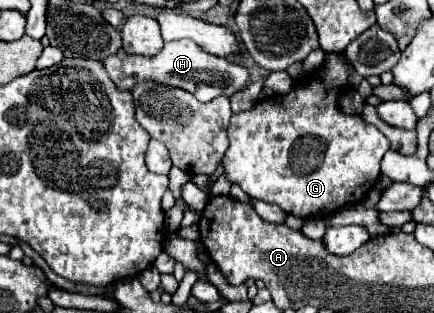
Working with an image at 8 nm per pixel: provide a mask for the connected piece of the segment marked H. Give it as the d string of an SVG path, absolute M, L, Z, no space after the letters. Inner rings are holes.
M190 39L166 43L162 53L158 53L158 57L128 57L126 53L118 51L118 55L108 57L104 61L104 67L110 73L112 81L118 83L120 89L130 91L136 83L158 81L158 83L164 83L164 85L182 87L182 89L194 93L196 99L200 99L200 101L212 101L218 95L230 97L230 95L238 93L250 81L250 73L248 73L246 67L242 67L240 63L228 61L224 57L204 53Z

